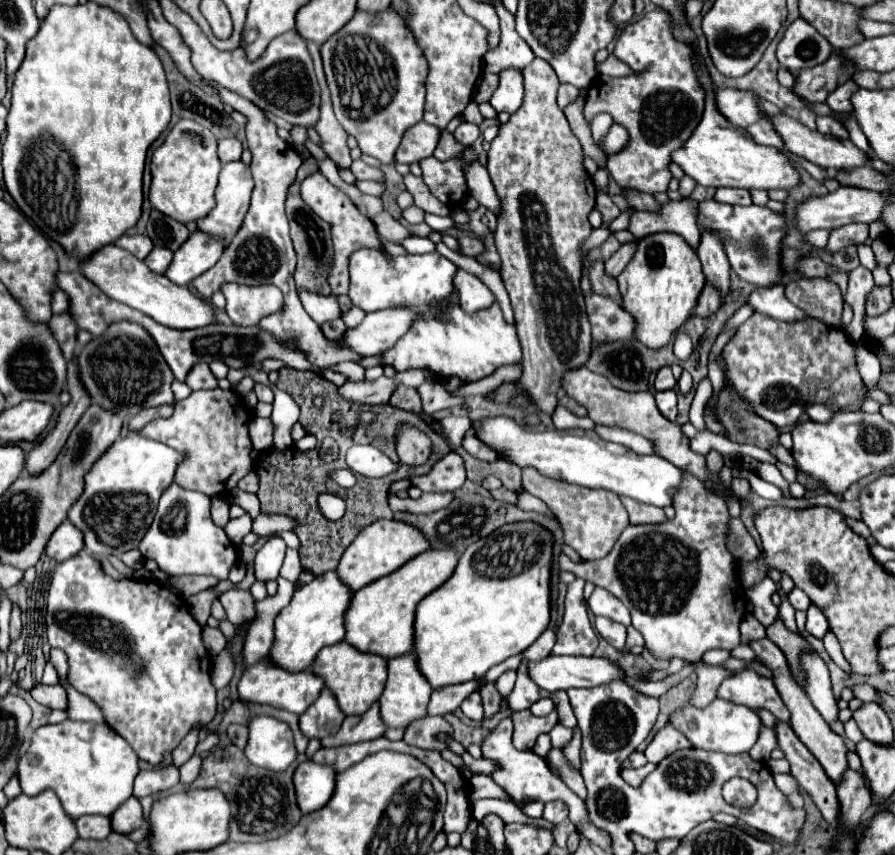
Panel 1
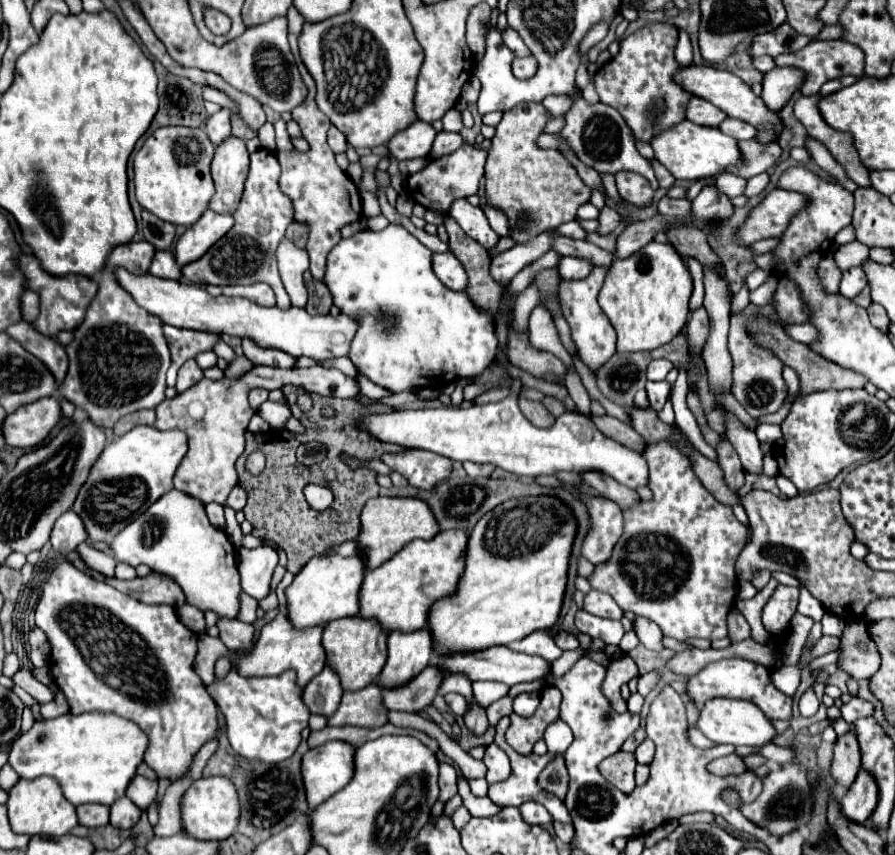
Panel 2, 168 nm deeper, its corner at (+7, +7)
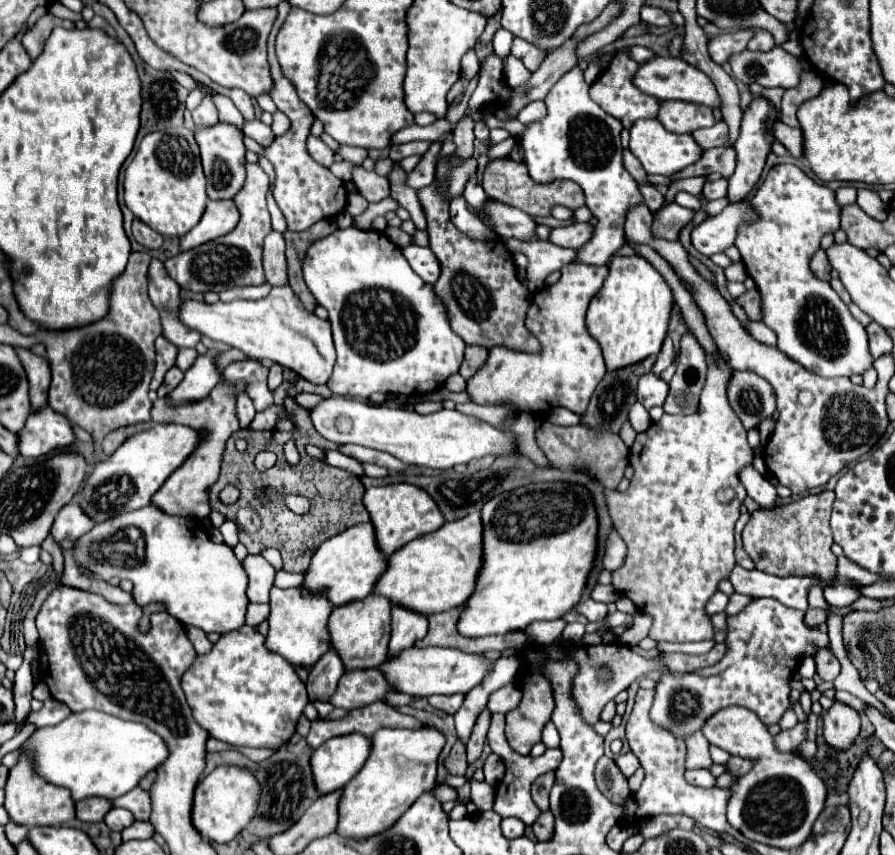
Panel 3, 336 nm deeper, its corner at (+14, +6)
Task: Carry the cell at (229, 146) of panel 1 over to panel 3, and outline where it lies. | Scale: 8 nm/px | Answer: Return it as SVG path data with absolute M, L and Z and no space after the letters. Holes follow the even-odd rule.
M210 96L202 98L200 106L192 112L192 118L194 118L194 122L196 122L198 128L210 126L210 124L218 122L218 110L216 110L216 106L214 106L214 102L212 102Z

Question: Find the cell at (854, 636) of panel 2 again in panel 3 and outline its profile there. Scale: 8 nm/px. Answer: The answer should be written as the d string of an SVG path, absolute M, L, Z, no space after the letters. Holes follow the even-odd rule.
M822 650L822 652L818 652L818 656L816 656L814 660L816 660L816 674L818 674L822 680L834 682L834 678L836 678L838 672L840 672L840 662L838 662L838 658L834 656L834 652L832 652L832 650Z

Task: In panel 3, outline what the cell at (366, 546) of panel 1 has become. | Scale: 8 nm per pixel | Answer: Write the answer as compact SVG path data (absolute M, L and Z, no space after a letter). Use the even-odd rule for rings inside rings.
M388 484L388 486L372 486L364 494L366 510L370 512L370 520L376 528L376 538L380 544L380 550L390 556L402 546L406 546L410 540L420 538L428 532L438 530L444 524L444 516L438 510L438 504L430 498L430 494L414 484Z

